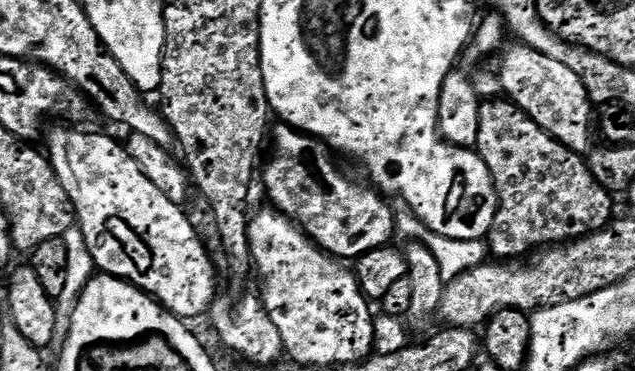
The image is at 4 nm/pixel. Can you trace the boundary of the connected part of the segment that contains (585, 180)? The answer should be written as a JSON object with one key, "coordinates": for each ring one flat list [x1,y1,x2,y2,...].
{"coordinates":[[504,98,482,102,479,113,479,137,476,152,487,165,497,190,497,216,487,236,487,247,498,260,517,261,538,249,582,239,609,226,614,218,614,196,589,171,588,162,578,152,570,151,558,139,547,134,517,104]]}

